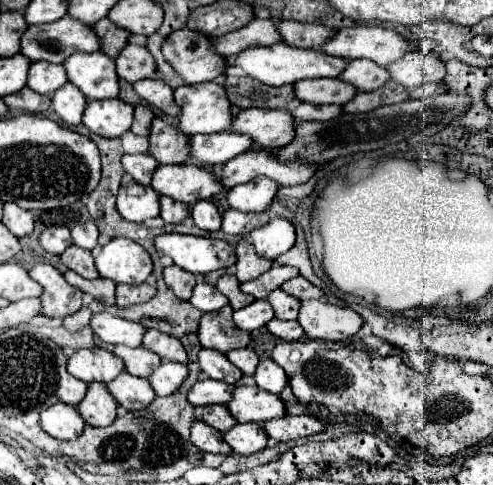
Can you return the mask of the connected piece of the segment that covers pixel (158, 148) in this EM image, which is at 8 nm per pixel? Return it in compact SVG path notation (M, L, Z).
M162 119L152 121L148 141L148 155L152 155L158 161L158 165L184 163L188 159L188 137L184 133L178 133L172 125L168 125Z

